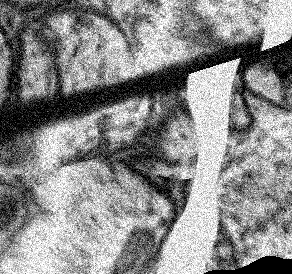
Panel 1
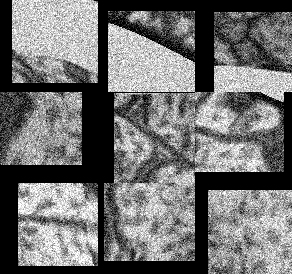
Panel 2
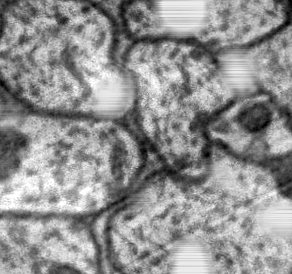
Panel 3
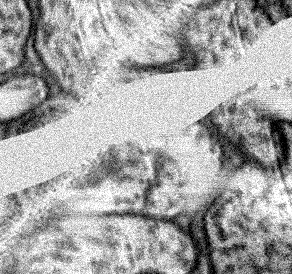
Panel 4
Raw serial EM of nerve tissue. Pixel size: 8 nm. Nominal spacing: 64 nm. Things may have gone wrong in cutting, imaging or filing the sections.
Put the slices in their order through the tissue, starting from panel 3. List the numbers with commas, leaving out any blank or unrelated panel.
3, 2, 1, 4

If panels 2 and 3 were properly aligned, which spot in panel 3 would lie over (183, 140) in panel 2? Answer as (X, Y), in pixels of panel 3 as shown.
(177, 143)

